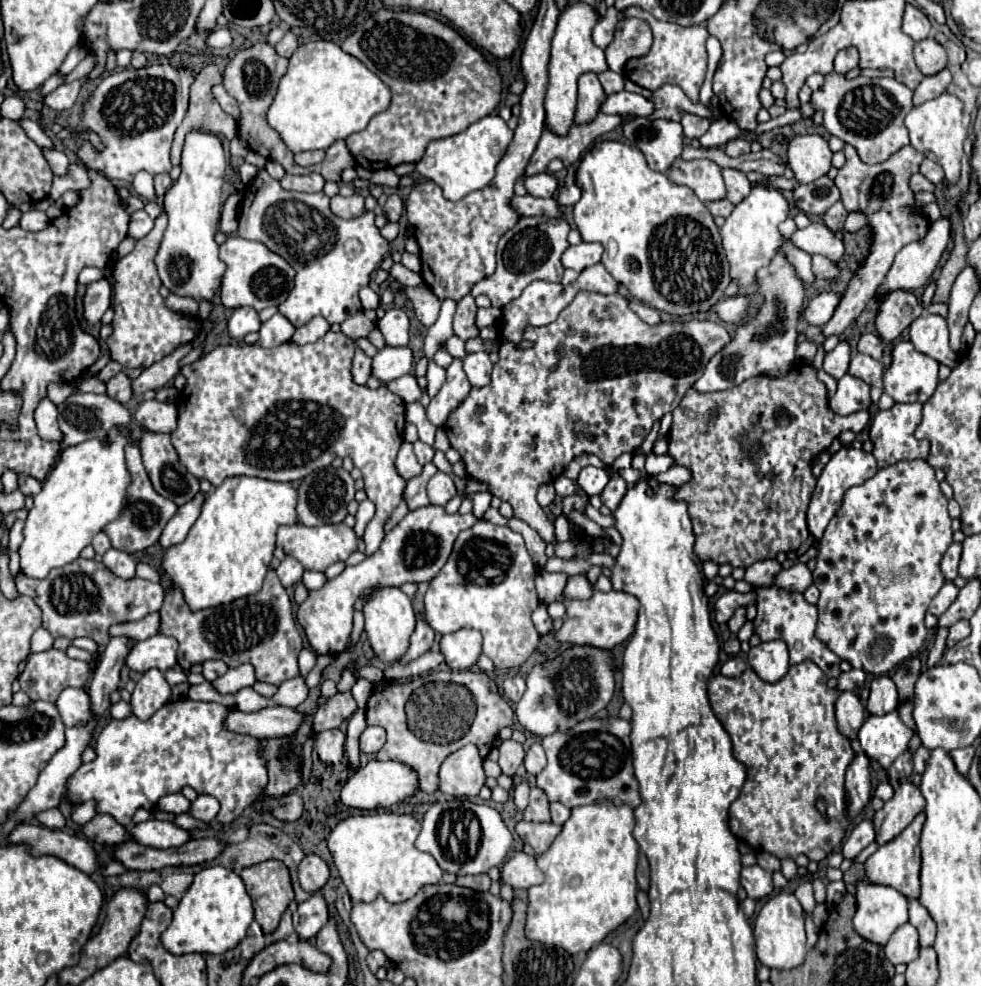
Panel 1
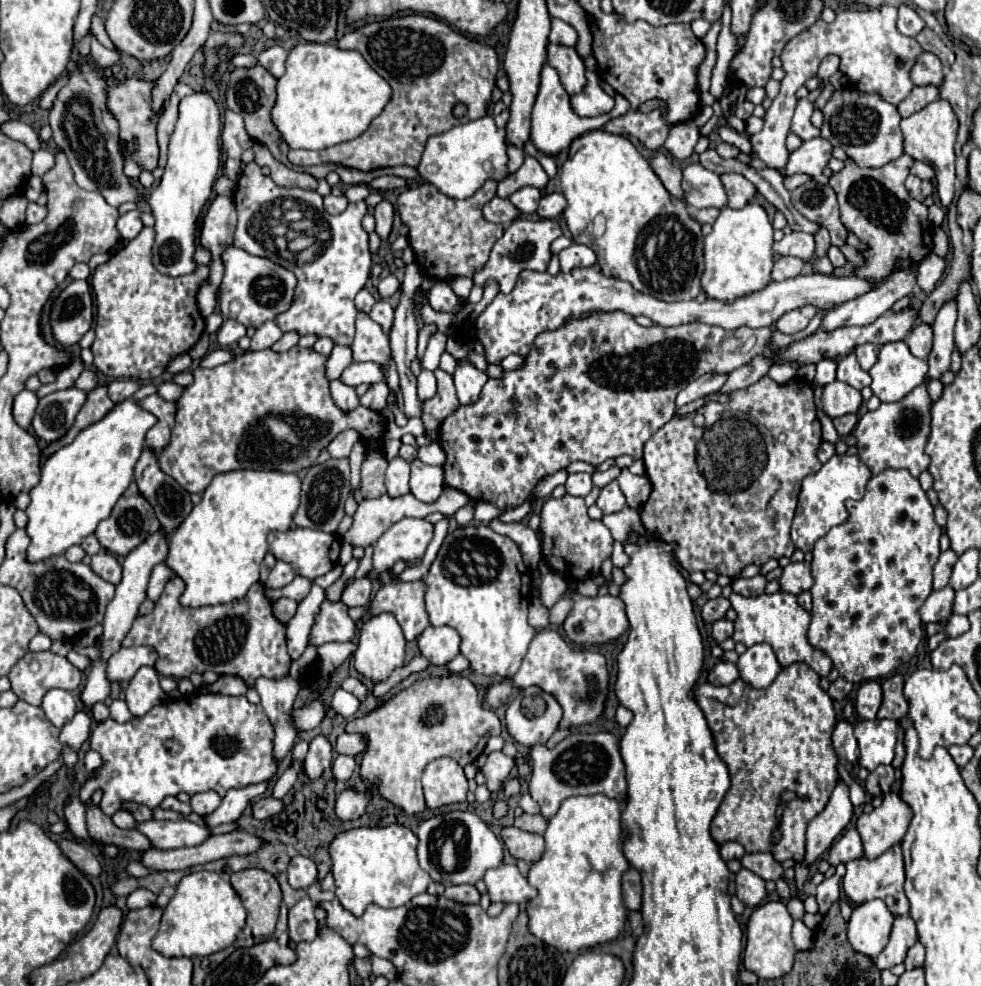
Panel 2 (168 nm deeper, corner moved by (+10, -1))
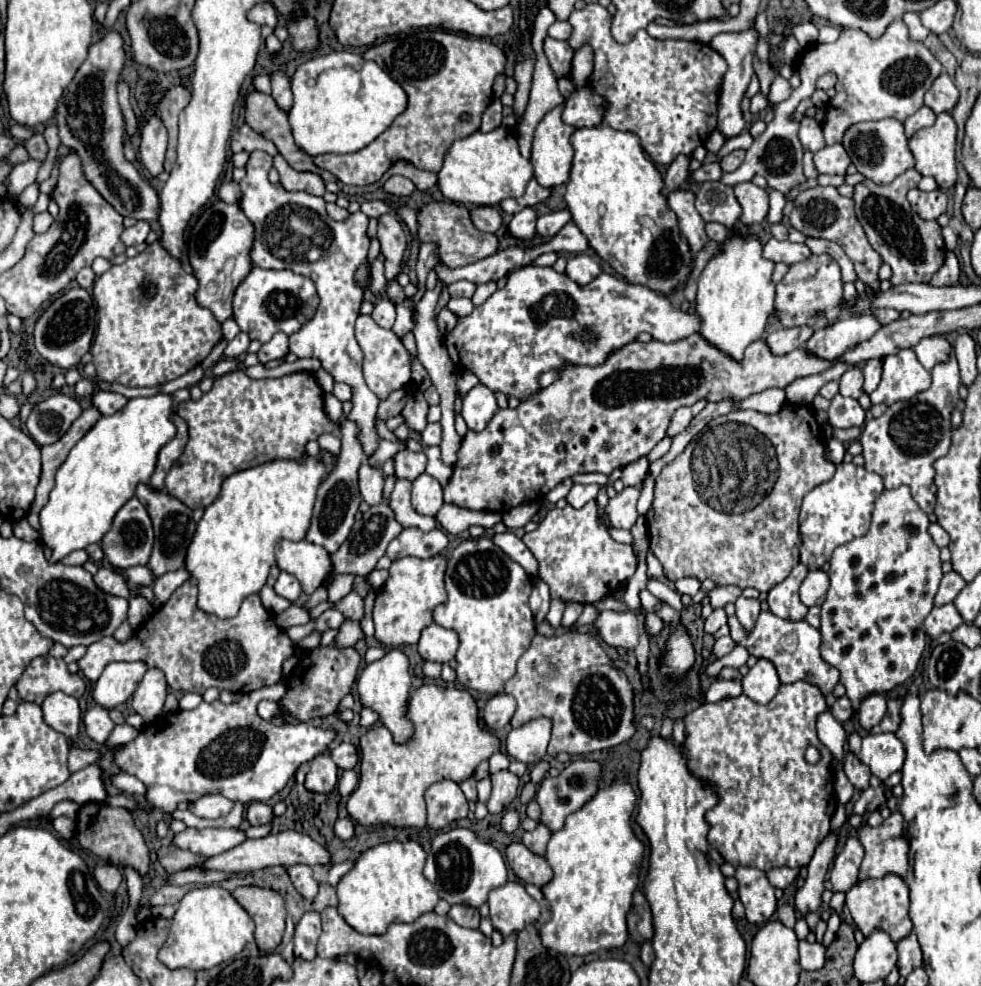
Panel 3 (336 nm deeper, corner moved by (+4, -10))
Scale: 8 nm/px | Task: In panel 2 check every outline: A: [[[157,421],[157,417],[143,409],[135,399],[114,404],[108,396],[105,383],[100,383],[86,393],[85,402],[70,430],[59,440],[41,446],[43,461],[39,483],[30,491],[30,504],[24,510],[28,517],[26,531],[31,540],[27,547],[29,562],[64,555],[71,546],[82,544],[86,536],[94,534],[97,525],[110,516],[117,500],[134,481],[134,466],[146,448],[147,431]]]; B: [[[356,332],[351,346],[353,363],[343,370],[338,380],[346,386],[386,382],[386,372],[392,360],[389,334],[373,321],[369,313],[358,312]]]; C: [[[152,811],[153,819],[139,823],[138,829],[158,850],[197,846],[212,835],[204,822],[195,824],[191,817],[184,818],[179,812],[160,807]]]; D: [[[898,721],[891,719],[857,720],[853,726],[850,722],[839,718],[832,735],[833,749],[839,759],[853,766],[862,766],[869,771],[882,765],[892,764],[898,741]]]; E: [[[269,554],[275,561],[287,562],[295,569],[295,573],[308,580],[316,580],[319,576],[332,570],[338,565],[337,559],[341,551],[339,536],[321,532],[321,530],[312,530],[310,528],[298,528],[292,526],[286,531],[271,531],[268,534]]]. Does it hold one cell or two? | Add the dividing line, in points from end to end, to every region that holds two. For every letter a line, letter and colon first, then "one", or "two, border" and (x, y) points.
A: two, border (114, 405), (98, 420), (83, 428), (71, 443), (43, 458)
B: two, border (353, 363), (361, 361), (373, 362), (385, 373)
C: two, border (184, 818), (176, 820), (153, 819)
D: two, border (854, 726), (853, 735), (859, 751), (858, 765)
E: one

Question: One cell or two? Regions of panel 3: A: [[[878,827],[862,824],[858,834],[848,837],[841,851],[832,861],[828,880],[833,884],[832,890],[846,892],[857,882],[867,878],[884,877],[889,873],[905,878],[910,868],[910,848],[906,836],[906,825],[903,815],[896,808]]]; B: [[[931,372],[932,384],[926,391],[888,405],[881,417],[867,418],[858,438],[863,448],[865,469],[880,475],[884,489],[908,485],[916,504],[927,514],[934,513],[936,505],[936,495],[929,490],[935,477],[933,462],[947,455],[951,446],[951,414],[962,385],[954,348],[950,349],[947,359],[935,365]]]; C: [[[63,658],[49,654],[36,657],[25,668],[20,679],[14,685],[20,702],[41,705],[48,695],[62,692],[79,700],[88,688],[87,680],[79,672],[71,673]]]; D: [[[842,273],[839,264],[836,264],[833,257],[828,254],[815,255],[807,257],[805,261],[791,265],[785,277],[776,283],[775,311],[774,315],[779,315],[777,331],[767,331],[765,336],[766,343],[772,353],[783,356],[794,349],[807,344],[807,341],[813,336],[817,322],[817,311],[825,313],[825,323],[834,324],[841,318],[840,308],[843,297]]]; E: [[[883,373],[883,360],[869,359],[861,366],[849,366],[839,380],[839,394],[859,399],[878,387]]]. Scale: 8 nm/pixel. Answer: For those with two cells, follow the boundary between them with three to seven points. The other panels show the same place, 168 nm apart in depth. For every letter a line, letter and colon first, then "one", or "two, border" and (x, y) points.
A: two, border (857, 835), (863, 848), (863, 857), (858, 870), (859, 879)
B: one
C: one
D: two, border (778, 326), (790, 327), (806, 324), (814, 328)
E: two, border (861, 366), (863, 373), (862, 389), (866, 393)

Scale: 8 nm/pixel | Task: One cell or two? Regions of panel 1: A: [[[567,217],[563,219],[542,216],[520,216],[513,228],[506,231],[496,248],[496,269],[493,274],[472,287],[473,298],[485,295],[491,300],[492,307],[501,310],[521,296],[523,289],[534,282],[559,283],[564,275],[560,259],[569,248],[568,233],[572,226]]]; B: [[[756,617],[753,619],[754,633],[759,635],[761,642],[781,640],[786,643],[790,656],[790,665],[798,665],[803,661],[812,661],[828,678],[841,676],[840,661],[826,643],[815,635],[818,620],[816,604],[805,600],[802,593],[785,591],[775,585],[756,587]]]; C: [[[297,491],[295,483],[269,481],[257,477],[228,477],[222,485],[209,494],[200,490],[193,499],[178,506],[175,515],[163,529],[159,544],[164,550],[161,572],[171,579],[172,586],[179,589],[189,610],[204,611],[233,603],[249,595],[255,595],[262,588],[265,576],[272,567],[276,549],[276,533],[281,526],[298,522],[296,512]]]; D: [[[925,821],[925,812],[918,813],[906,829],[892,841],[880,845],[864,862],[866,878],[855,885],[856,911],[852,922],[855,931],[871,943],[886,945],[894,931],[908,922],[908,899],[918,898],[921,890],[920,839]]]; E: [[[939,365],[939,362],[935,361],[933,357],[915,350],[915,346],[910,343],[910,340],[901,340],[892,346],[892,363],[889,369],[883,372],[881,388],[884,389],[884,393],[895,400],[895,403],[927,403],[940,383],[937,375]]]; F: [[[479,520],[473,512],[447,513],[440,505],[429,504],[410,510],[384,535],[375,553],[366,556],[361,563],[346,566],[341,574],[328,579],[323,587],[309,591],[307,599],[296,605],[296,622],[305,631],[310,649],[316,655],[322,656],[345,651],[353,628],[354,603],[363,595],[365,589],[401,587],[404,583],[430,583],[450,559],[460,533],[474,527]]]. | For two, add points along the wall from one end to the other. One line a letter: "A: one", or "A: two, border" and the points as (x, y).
A: one
B: one
C: two, border (206, 494), (200, 508), (200, 513), (186, 536), (180, 542), (163, 549)
D: two, border (865, 879), (880, 884), (888, 884), (908, 898)
E: one
F: one

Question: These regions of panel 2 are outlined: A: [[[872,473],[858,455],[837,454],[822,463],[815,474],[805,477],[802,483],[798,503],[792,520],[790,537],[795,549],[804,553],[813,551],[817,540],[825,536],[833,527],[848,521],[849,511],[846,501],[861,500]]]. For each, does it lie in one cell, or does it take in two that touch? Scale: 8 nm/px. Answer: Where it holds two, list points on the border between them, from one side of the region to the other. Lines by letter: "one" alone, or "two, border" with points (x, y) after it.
A: one

